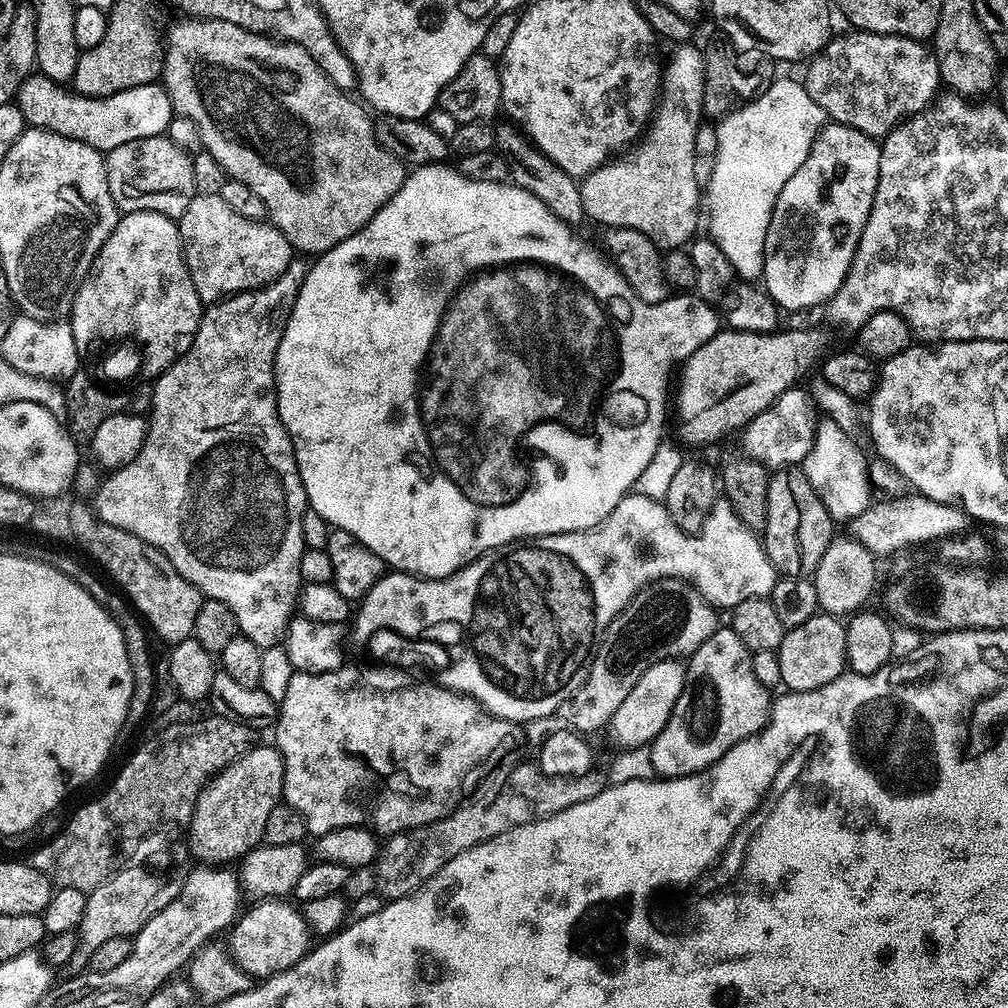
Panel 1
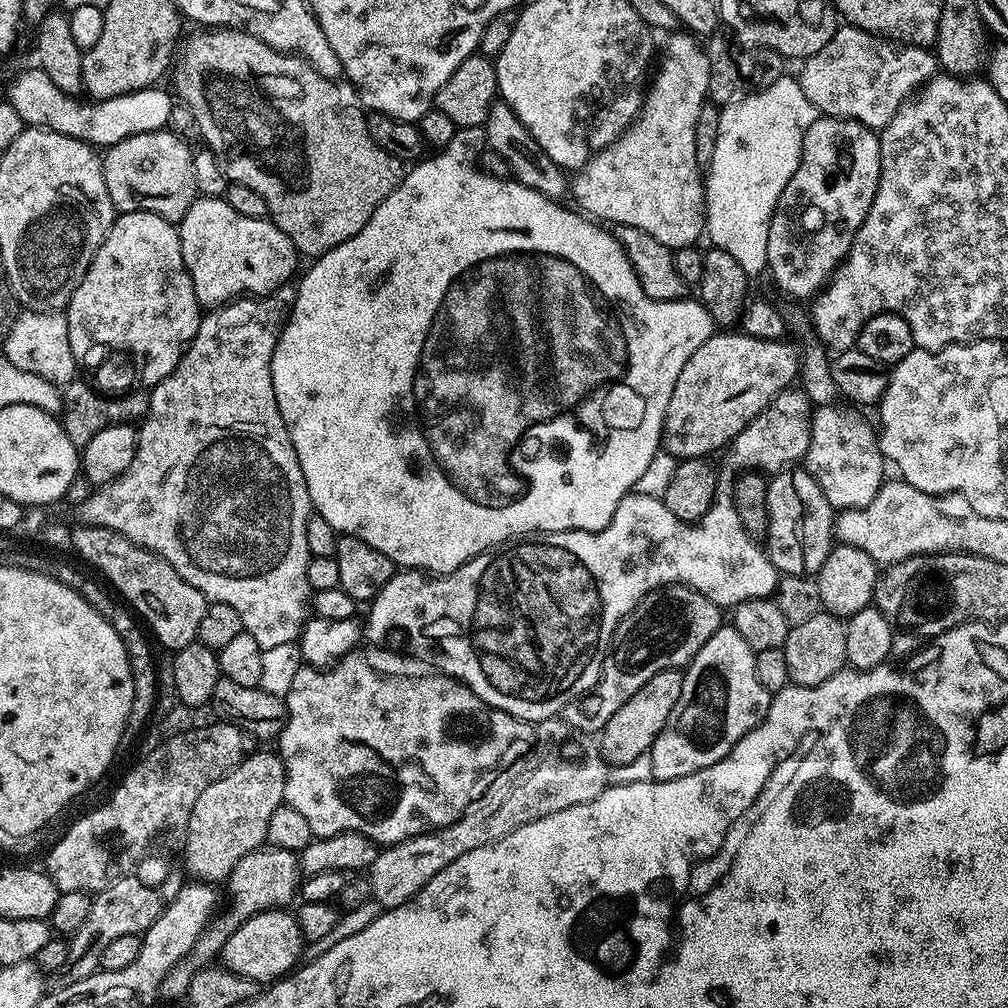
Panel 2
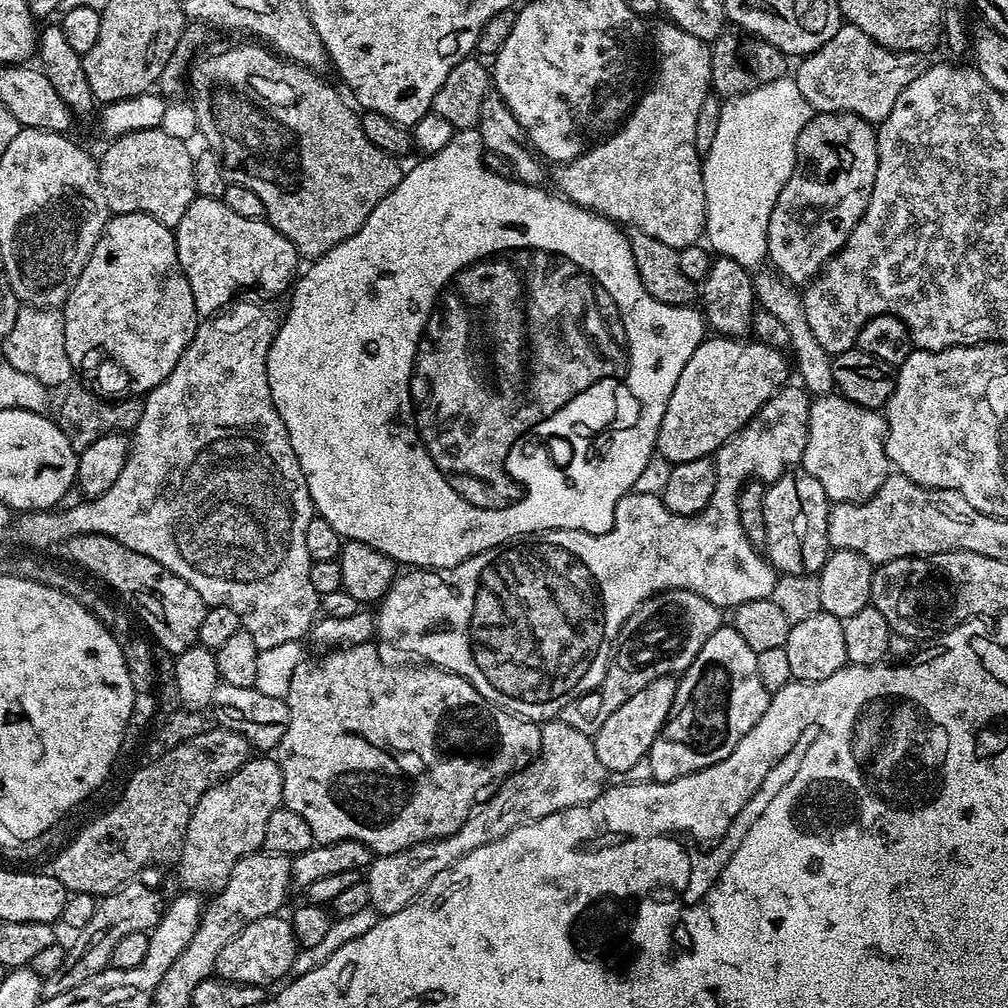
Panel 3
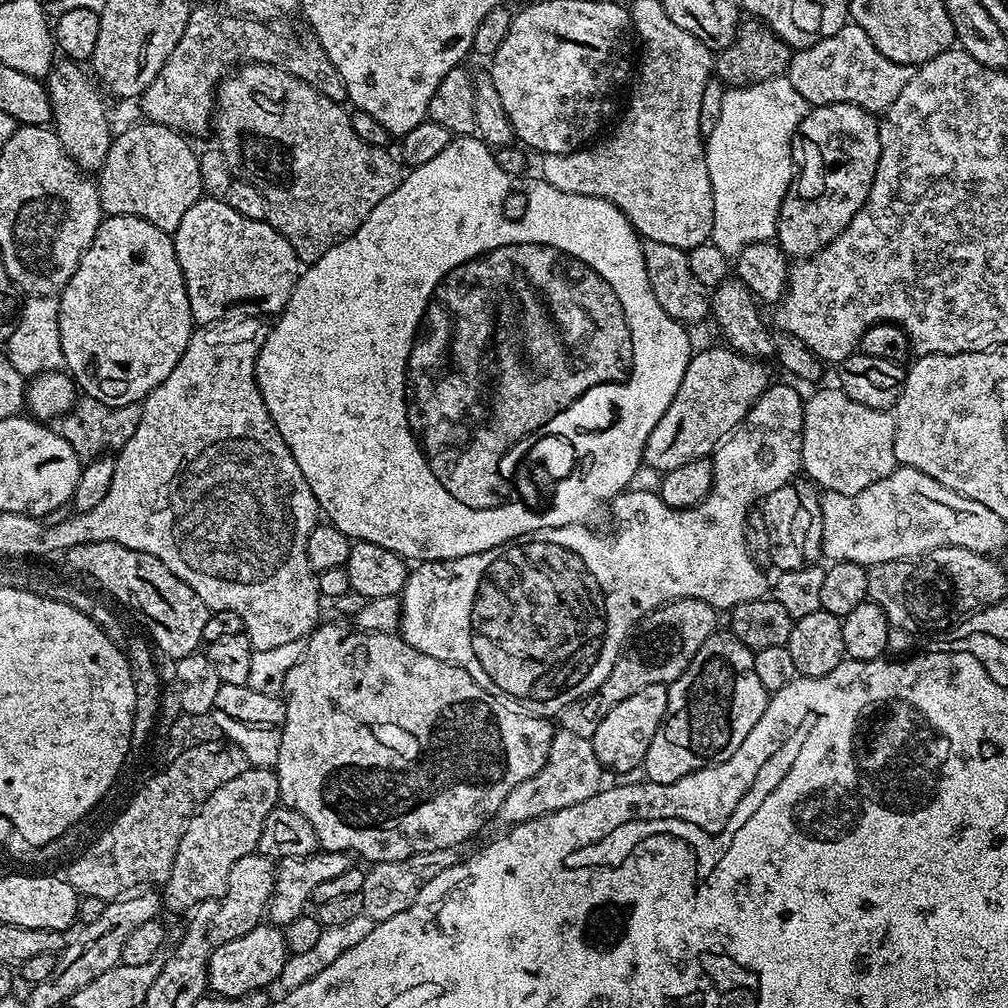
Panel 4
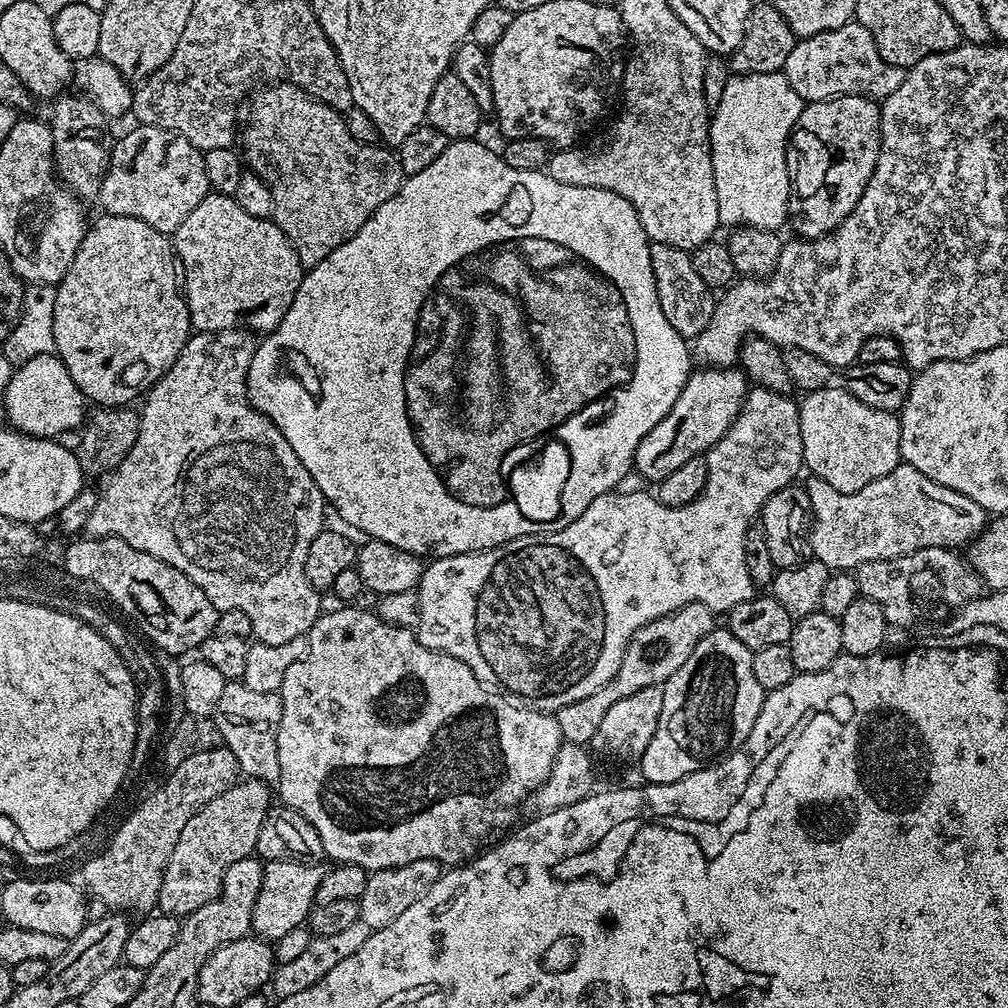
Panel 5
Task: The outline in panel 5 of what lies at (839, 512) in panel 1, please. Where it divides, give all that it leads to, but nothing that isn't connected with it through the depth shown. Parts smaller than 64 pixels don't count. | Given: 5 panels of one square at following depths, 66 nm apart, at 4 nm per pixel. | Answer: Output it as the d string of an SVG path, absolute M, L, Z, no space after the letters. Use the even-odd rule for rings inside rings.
M843 386L814 390L803 399L799 406L804 468L812 471L815 479L834 486L834 490L842 490L842 494L850 494L870 486L870 482L890 474L902 463L897 413L866 406L866 402L858 402Z

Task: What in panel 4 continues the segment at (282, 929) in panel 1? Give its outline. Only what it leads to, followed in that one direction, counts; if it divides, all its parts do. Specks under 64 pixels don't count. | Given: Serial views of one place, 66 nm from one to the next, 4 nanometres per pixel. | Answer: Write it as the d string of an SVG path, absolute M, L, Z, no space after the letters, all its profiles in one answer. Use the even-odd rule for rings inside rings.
M261 922L254 930L242 934L242 938L234 938L210 954L208 988L217 996L237 996L250 994L250 990L267 989L268 984L275 985L279 981L289 955L283 931L271 922Z

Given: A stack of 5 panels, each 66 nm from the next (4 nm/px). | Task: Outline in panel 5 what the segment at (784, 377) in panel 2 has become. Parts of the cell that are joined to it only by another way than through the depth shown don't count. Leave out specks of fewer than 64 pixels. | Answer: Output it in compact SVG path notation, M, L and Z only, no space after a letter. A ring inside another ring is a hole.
M700 366L689 375L688 385L678 394L674 406L638 442L638 450L634 461L635 471L638 471L648 482L658 482L666 478L678 466L690 462L690 458L702 456L708 449L714 447L726 434L726 430L740 413L740 407L748 397L750 381L739 367L710 368Z

